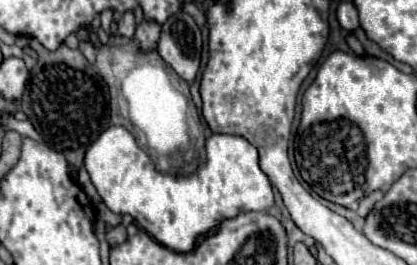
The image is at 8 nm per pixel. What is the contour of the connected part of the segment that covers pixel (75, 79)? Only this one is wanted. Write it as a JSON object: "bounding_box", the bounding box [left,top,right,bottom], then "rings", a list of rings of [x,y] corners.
{"bounding_box":[22,38,110,168],"rings":[[[36,38],[30,46],[38,52],[38,62],[30,70],[26,90],[22,94],[22,112],[46,138],[46,144],[66,156],[66,160],[80,168],[88,146],[110,126],[110,96],[106,82],[92,70],[78,48],[62,44],[58,50],[46,50]]]}

